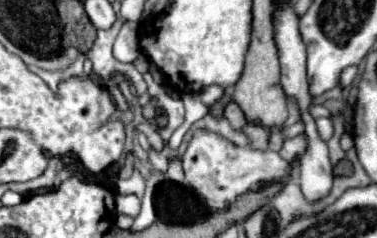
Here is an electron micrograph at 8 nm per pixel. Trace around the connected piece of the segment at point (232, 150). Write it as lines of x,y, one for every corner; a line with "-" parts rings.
207,130
195,132
189,148
183,154
183,170
185,182
213,206
227,206
237,196
251,190
257,182
289,178
295,172
291,162
283,160
273,150
253,150
251,146
241,148

